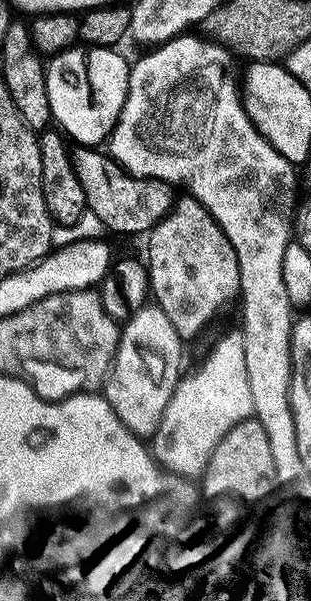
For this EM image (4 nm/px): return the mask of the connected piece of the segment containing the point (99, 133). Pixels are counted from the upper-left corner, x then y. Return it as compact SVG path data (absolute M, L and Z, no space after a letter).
M77 45L55 54L47 66L53 120L77 146L96 149L107 144L120 121L129 95L131 64L119 53L113 49Z

